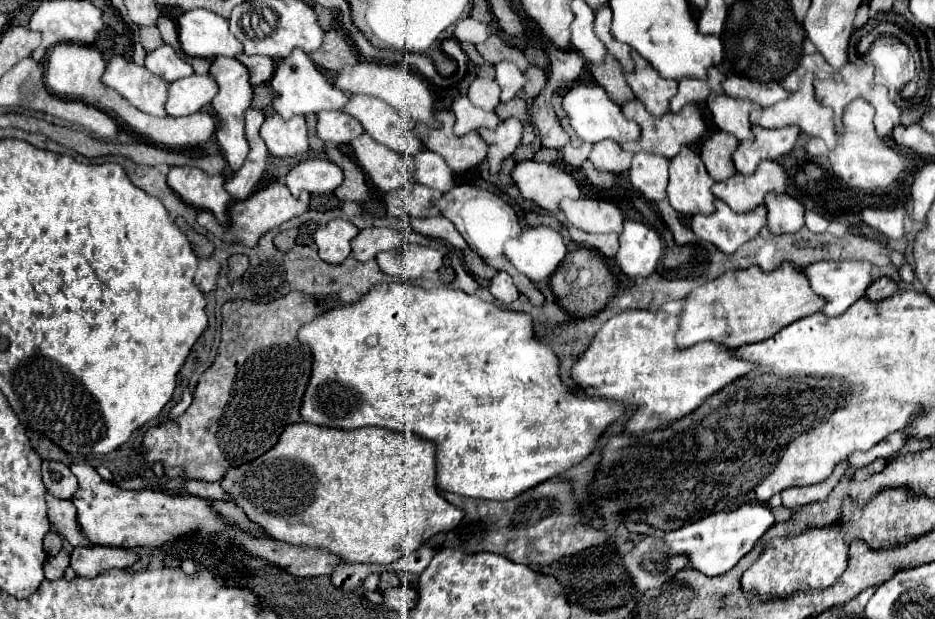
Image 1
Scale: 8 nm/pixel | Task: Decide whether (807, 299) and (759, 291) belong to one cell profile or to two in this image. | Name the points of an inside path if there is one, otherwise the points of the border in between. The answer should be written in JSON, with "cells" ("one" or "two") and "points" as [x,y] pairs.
{"cells":"one","points":[[783,294]]}

